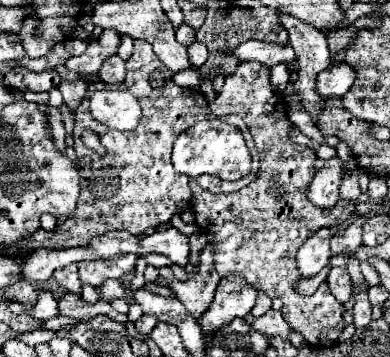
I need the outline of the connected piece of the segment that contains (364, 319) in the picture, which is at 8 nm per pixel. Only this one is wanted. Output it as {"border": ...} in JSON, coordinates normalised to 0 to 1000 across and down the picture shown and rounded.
{"border":[[[923,818],[918,829],[908,829],[913,840],[908,874],[908,910],[915,919],[936,919],[951,905],[954,854],[946,846],[944,824]]]}

